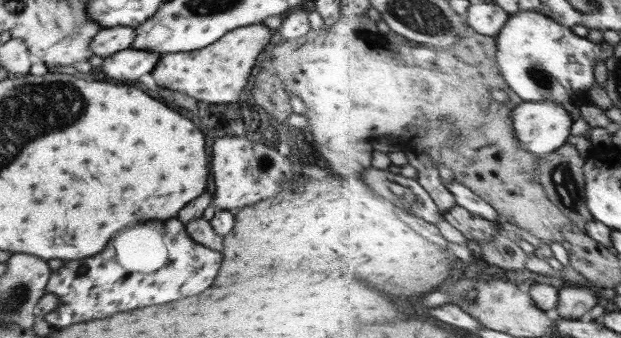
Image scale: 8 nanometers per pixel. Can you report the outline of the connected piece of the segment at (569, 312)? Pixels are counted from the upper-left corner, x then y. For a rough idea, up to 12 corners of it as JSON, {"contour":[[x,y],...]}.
{"contour":[[564,285],[556,317],[587,318],[597,306],[595,294],[583,286]]}

